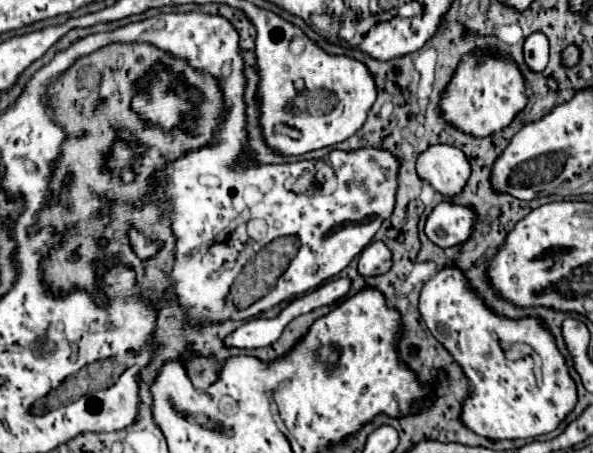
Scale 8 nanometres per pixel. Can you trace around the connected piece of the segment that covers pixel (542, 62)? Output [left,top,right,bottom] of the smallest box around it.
[524,33,548,71]

